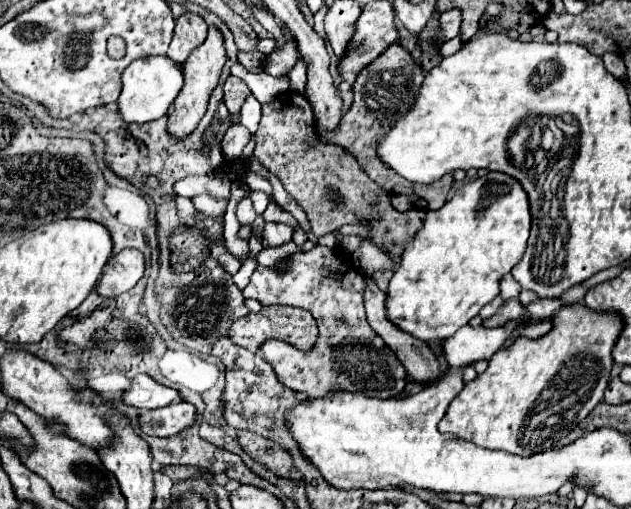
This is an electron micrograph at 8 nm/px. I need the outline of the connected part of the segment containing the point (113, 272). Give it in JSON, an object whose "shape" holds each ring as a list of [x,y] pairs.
{"shape":[[[124,249],[120,255],[110,257],[96,291],[104,297],[126,293],[142,279],[144,267],[144,255],[138,249]]]}

